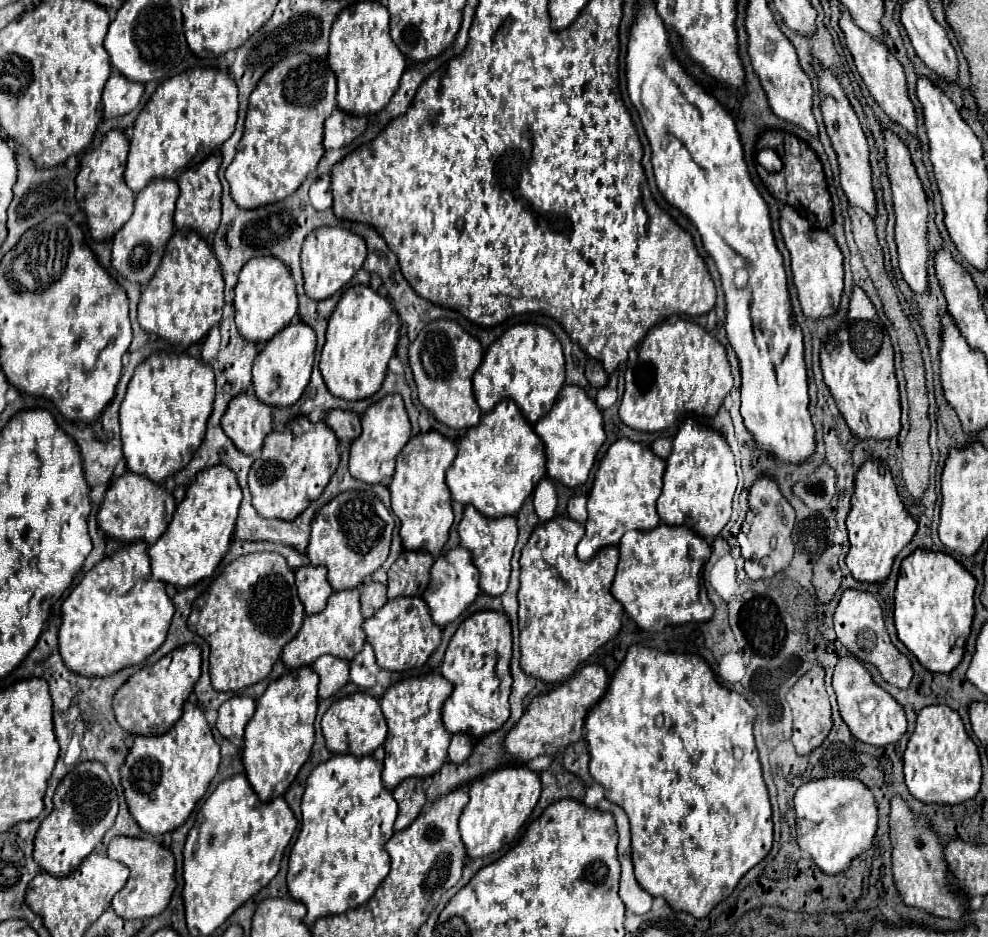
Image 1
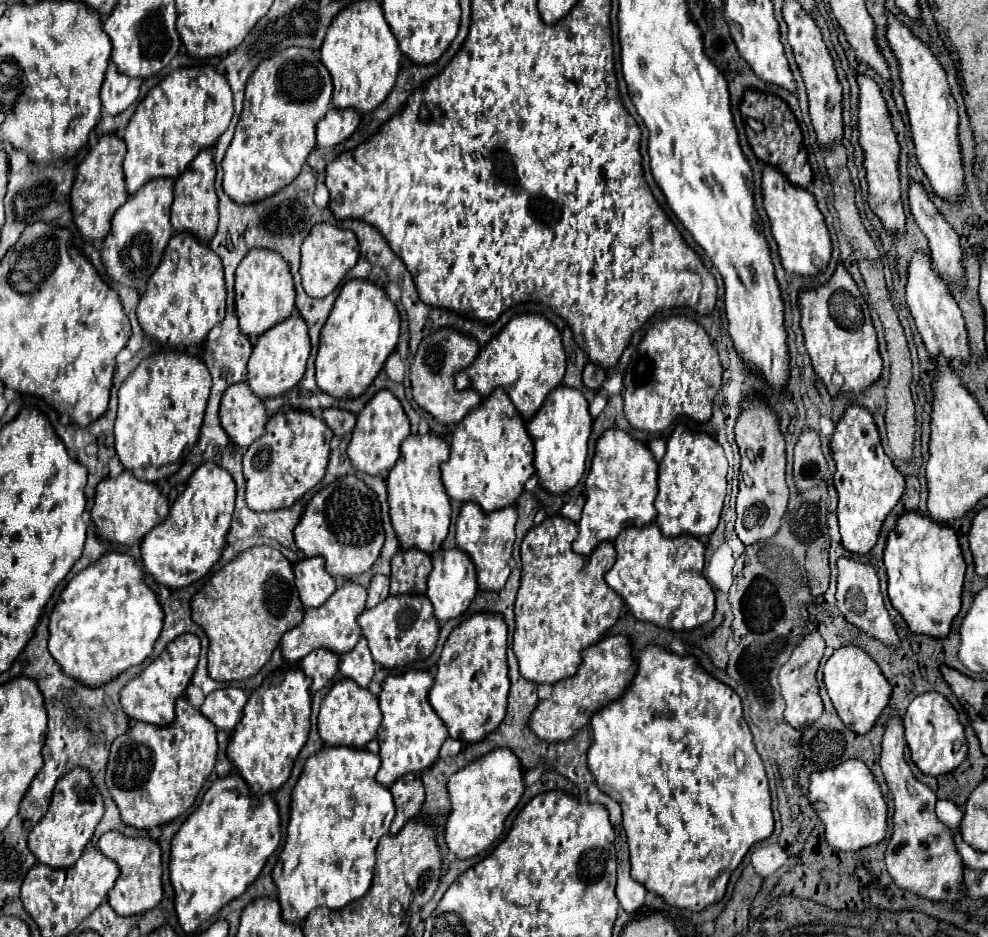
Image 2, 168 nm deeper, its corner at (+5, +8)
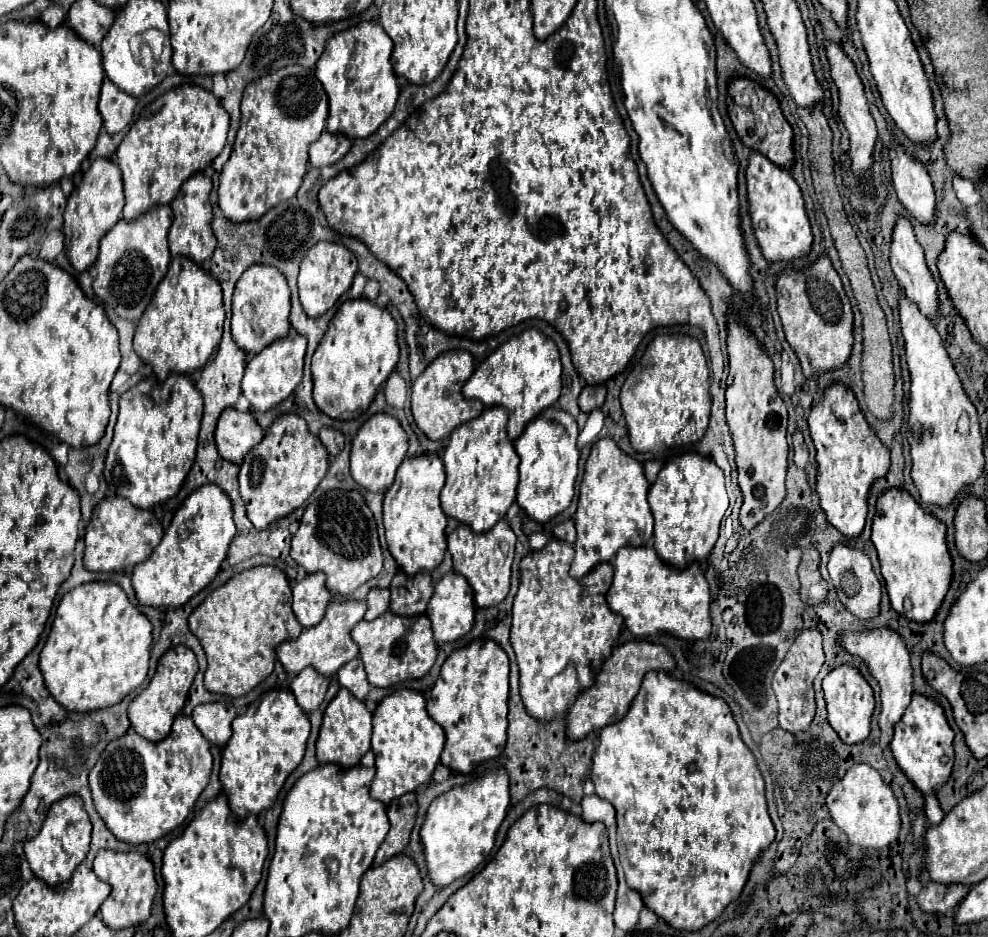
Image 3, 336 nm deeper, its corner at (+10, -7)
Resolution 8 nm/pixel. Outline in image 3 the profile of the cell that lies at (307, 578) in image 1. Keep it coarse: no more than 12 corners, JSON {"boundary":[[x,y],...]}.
{"boundary":[[310,573],[292,589],[302,627],[324,617],[330,591],[324,573]]}

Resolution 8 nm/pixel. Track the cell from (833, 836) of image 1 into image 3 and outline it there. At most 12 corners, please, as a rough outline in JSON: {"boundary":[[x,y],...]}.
{"boundary":[[854,765],[826,795],[830,819],[862,851],[900,831],[892,789]]}

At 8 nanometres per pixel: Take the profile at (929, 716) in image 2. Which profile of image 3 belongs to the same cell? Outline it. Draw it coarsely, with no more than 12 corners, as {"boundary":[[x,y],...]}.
{"boundary":[[914,695],[890,749],[932,825],[932,789],[952,771],[954,731],[932,699]]}

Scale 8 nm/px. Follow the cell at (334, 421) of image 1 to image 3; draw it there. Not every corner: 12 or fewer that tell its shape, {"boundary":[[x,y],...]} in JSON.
{"boundary":[[322,427],[318,437],[332,457],[344,447],[344,435]]}

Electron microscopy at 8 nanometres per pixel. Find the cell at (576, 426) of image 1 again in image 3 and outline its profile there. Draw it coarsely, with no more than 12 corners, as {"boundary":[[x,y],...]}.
{"boundary":[[556,405],[514,441],[516,503],[546,523],[568,509],[578,425]]}

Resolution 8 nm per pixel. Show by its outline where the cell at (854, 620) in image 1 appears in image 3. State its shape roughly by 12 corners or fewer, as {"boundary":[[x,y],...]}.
{"boundary":[[836,545],[838,599],[860,621],[880,613],[880,581],[864,551]]}

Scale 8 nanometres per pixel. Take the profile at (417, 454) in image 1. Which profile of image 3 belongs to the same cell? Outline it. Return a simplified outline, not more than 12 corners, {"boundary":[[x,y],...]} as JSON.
{"boundary":[[438,455],[406,457],[384,495],[386,543],[406,575],[446,553]]}

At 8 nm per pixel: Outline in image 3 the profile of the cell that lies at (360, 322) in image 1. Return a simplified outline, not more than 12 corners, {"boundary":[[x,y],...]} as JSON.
{"boundary":[[344,301],[312,357],[314,403],[368,409],[398,363],[396,323]]}

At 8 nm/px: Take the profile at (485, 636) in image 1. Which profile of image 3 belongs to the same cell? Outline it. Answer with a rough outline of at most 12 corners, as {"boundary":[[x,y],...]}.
{"boundary":[[480,637],[452,651],[426,711],[446,733],[442,765],[498,757],[508,657]]}

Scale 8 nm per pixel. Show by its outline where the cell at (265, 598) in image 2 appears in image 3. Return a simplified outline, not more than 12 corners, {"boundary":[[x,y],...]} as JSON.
{"boundary":[[274,565],[236,573],[190,615],[204,687],[240,697],[302,631]]}

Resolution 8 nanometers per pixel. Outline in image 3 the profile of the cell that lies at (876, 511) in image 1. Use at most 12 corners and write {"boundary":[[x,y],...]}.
{"boundary":[[828,387],[808,425],[820,507],[860,537],[890,451],[854,393]]}

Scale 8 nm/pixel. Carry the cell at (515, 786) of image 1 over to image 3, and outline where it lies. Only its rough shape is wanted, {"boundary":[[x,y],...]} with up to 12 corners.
{"boundary":[[502,767],[430,803],[420,837],[434,885],[484,863],[506,817]]}

